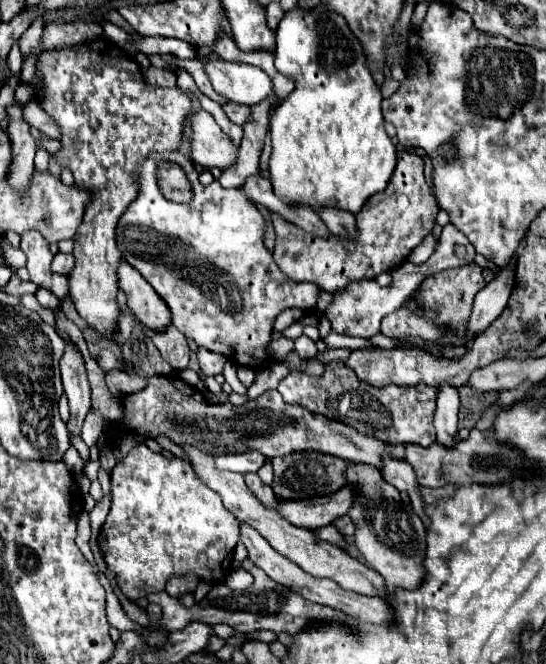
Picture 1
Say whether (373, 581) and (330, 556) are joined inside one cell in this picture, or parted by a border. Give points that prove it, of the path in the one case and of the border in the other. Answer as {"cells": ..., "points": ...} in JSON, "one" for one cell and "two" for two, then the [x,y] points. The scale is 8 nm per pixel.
{"cells":"one","points":[[351,566]]}

